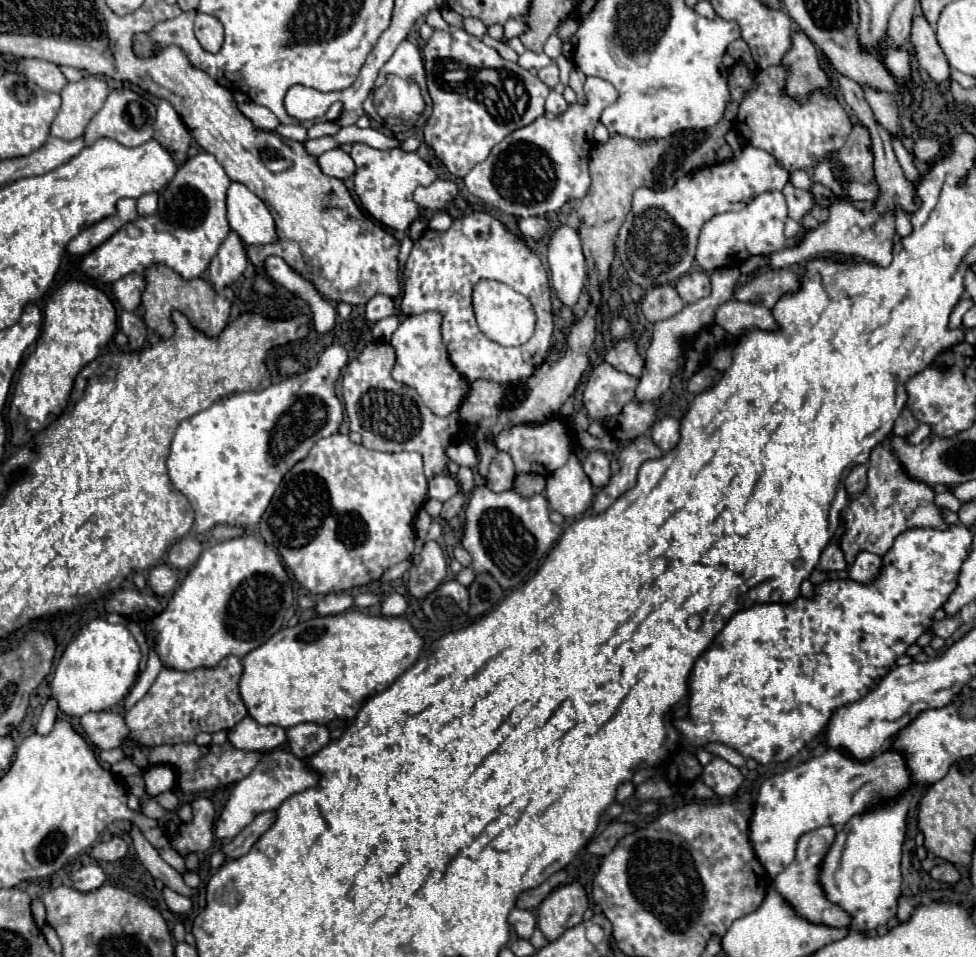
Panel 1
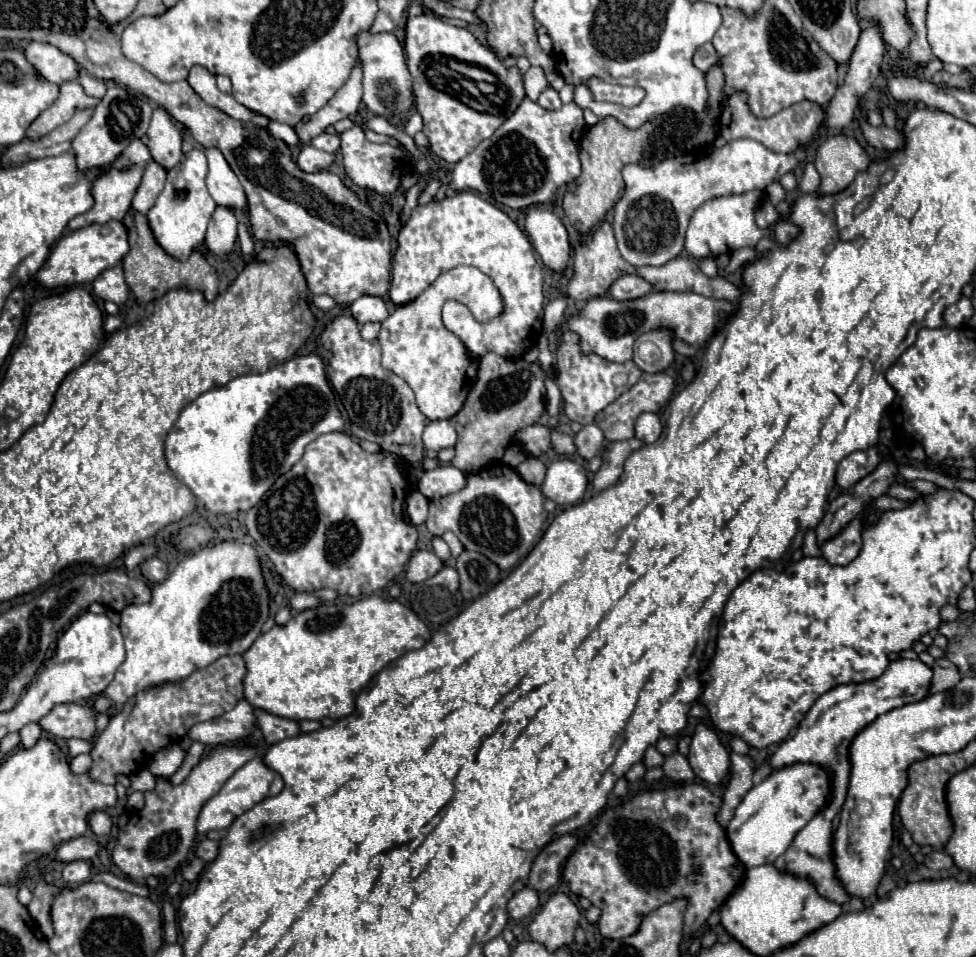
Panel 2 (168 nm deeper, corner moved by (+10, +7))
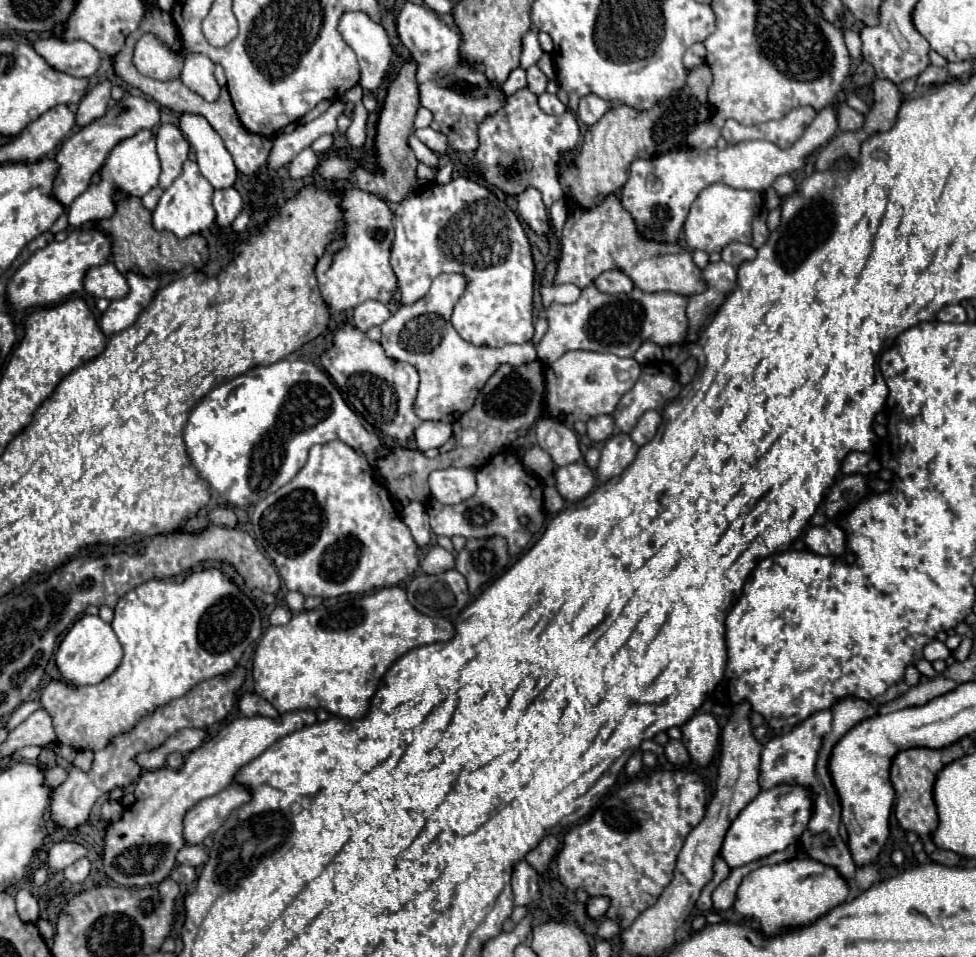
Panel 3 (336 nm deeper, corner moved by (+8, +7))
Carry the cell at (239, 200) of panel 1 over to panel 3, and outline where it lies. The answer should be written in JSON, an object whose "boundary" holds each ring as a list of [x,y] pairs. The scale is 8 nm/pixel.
{"boundary":[[[184,112],[180,114],[180,130],[196,152],[202,176],[218,190],[234,186],[236,166],[226,150],[222,138],[214,132],[204,116]]]}

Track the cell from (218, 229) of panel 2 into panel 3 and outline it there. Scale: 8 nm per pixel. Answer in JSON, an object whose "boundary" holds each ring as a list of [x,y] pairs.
{"boundary":[[[234,188],[214,190],[212,204],[214,204],[214,210],[216,210],[216,222],[222,228],[230,226],[236,220],[236,216],[242,212],[242,206],[244,206],[240,194],[236,194]]]}

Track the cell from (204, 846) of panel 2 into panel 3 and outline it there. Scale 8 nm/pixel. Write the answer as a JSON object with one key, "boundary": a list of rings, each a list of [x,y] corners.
{"boundary":[[[184,846],[184,848],[178,852],[176,862],[198,868],[200,864],[206,862],[206,858],[208,858],[208,854],[202,850],[202,846]]]}

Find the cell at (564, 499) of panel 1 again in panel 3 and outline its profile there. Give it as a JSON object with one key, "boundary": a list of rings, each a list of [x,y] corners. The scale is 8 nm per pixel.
{"boundary":[[[574,462],[556,468],[556,488],[566,502],[578,502],[590,494],[594,488],[594,474],[584,462]]]}

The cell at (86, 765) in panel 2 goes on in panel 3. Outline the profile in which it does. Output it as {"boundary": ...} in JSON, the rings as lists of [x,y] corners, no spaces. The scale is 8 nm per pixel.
{"boundary":[[[54,766],[54,768],[48,768],[44,770],[44,782],[48,788],[56,788],[58,784],[62,784],[68,776],[68,770],[60,768],[60,766]]]}

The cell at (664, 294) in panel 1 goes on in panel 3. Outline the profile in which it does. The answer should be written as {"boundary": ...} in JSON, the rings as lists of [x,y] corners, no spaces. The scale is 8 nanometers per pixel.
{"boundary":[[[610,270],[610,272],[602,272],[602,276],[598,276],[598,280],[594,282],[596,288],[600,292],[608,292],[608,294],[620,294],[620,292],[630,292],[634,286],[632,286],[632,280],[618,272],[618,270]]]}

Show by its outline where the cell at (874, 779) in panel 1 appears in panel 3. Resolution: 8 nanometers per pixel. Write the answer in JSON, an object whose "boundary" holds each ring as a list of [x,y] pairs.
{"boundary":[[[780,784],[776,788],[764,790],[732,822],[732,826],[726,832],[720,856],[726,860],[730,868],[738,868],[748,862],[766,858],[774,852],[780,852],[802,836],[802,832],[808,826],[810,814],[812,814],[812,798],[806,788]]]}

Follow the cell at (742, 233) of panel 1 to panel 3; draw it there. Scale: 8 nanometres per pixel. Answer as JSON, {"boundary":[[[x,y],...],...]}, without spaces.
{"boundary":[[[712,184],[704,188],[694,204],[690,206],[688,218],[684,222],[684,236],[692,250],[704,250],[704,252],[722,252],[724,246],[730,242],[752,242],[752,218],[762,208],[762,194],[750,192],[750,190],[736,190],[726,184]]]}

